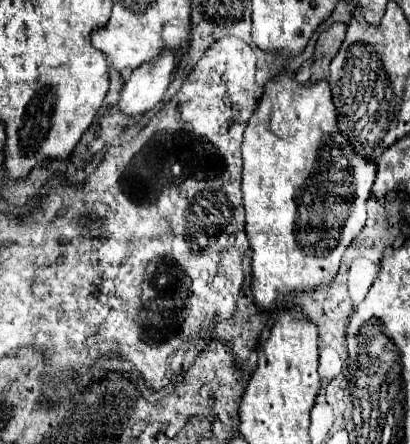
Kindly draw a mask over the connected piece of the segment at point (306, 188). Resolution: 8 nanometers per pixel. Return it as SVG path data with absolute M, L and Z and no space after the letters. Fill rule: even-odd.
M282 74L266 84L264 96L244 132L242 158L246 234L254 252L252 294L260 310L272 310L280 304L280 298L286 298L290 292L326 286L336 278L344 250L364 228L366 200L374 184L376 164L356 156L348 138L338 130L328 82L300 86L290 74Z

